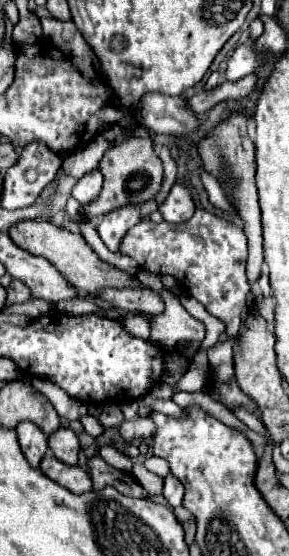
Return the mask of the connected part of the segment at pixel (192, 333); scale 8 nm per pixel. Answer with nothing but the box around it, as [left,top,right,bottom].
[150,291,204,351]

